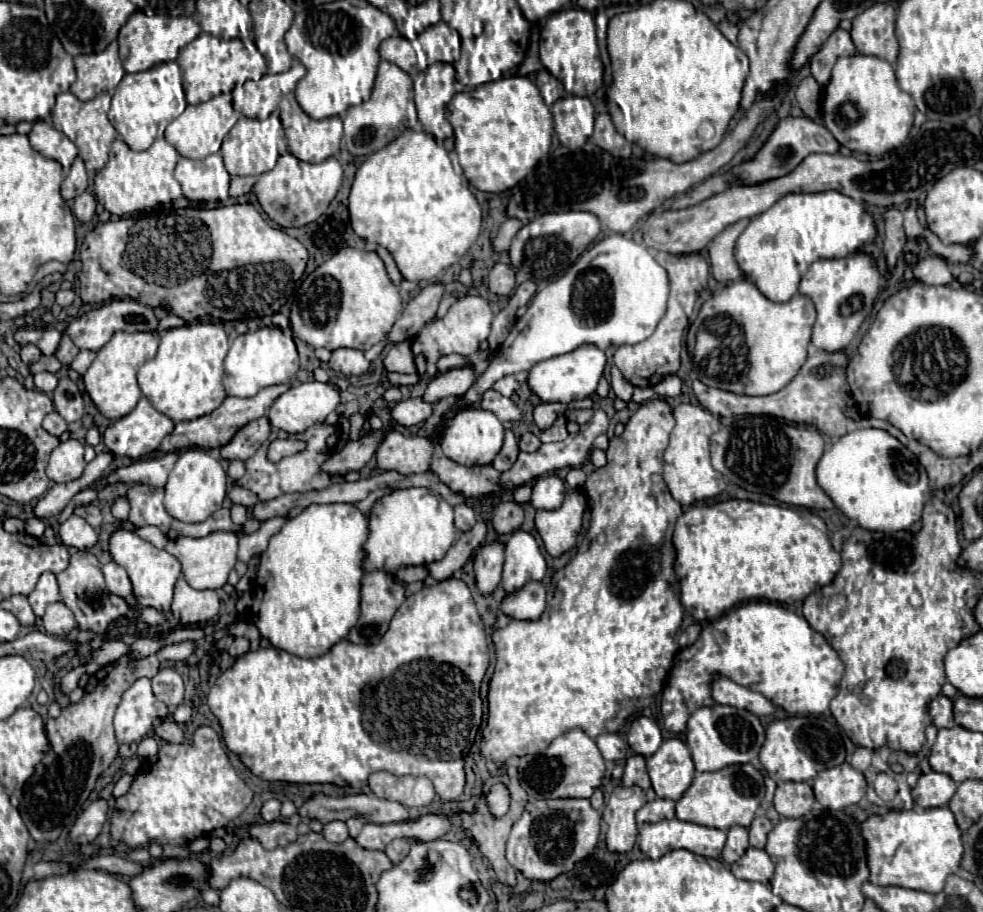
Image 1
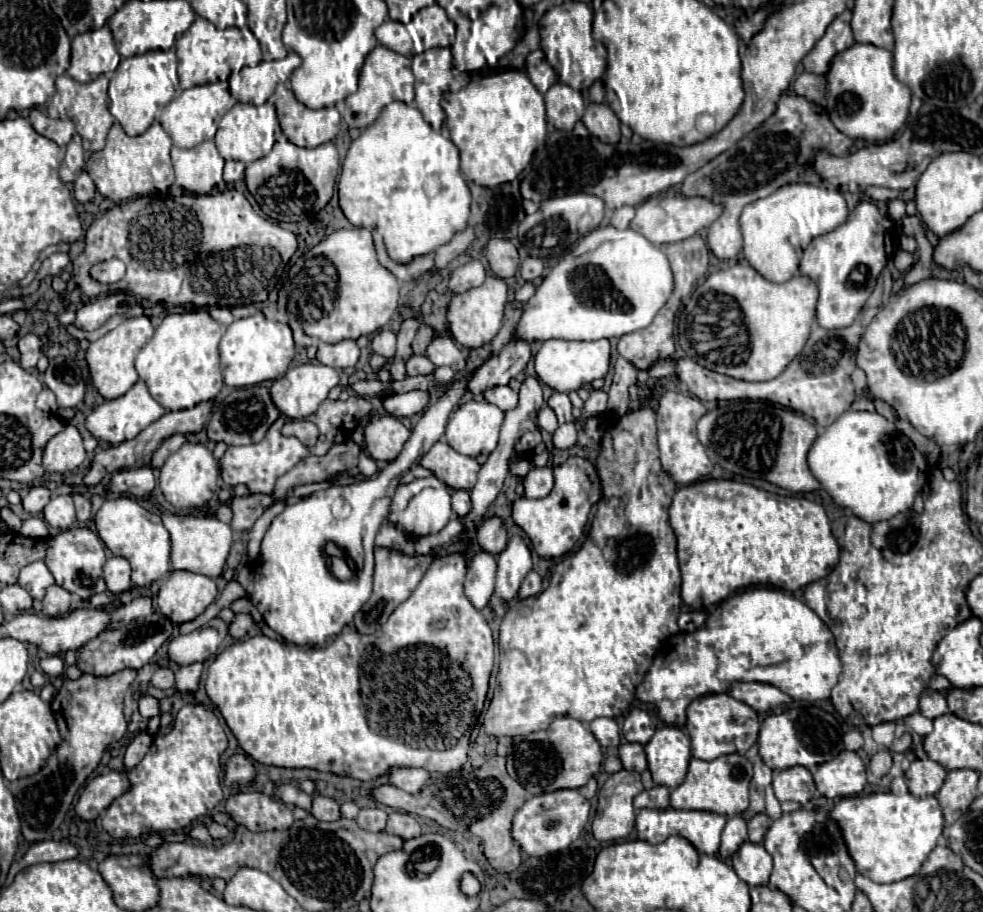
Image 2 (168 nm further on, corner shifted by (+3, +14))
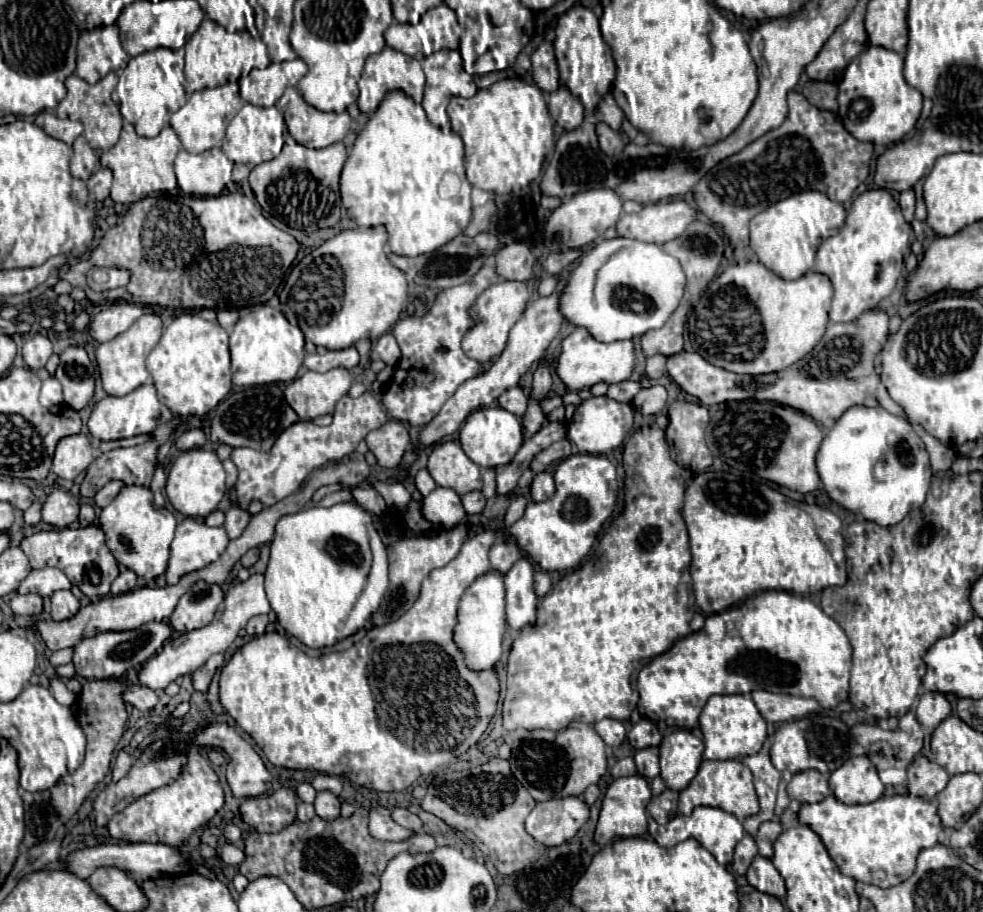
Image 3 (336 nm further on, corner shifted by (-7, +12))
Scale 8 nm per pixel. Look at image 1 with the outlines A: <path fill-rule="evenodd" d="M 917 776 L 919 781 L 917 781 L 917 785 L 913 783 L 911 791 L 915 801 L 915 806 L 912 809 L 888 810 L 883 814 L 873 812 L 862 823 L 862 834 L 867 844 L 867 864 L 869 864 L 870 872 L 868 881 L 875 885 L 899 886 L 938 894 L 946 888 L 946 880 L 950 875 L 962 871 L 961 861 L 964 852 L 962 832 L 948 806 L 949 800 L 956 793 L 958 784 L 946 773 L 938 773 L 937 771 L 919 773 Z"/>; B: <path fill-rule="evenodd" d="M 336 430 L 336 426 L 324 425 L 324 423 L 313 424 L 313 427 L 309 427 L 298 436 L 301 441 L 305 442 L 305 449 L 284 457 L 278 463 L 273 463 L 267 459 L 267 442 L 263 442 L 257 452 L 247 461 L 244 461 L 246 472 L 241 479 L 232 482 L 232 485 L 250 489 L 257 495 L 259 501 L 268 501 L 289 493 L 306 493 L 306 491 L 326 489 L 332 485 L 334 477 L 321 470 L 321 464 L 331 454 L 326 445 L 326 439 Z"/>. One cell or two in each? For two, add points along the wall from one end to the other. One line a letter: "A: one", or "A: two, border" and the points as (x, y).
A: two, border (915, 805), (923, 807), (947, 806)
B: one

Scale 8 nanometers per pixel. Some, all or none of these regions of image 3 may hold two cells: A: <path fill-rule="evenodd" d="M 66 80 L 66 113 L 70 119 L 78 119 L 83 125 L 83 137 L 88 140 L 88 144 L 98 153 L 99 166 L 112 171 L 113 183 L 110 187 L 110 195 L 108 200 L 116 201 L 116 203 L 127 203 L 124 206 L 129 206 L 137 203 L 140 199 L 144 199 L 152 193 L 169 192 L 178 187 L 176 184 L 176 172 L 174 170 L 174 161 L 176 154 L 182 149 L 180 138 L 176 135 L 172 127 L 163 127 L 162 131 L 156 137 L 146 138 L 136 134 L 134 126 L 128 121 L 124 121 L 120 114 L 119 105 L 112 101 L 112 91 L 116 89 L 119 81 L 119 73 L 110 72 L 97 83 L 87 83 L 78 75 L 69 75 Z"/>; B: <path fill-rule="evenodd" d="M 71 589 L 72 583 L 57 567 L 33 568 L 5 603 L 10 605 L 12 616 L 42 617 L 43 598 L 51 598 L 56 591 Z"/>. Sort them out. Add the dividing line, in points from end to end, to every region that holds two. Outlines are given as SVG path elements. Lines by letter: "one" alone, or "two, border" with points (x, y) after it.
A: two, border (124, 121), (115, 143), (98, 153)
B: two, border (17, 592), (35, 592), (43, 597)

